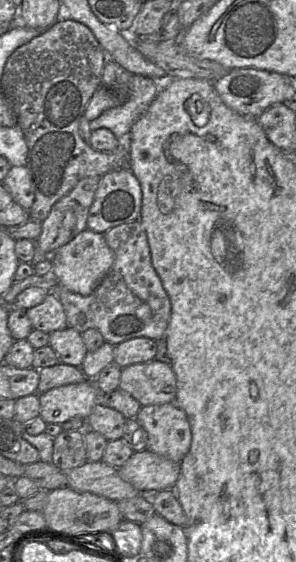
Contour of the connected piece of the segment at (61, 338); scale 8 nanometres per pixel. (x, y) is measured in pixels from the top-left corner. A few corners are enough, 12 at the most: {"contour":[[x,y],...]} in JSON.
{"contour":[[71,327],[49,334],[60,363],[81,367],[88,352]]}

